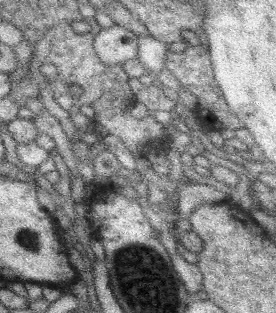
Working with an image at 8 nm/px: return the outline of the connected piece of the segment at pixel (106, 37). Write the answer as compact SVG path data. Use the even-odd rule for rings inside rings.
M113 25L101 29L92 42L93 51L105 66L121 66L126 61L135 60L138 38L129 30Z

